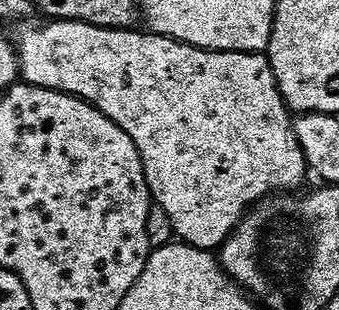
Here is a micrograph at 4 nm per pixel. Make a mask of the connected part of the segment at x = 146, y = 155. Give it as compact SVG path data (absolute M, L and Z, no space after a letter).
M53 20L48 24L50 26L46 30L37 30L34 34L27 35L25 43L19 46L20 77L28 85L41 86L45 90L60 90L62 94L71 94L83 99L100 114L107 116L120 130L127 132L127 136L131 136L145 169L150 199L156 205L157 202L161 205L162 212L169 217L169 222L173 225L174 232L181 237L178 239L182 243L190 243L200 250L216 251L225 242L231 227L244 217L243 210L248 211L254 204L260 203L274 192L293 192L293 189L304 180L305 174L307 175L305 153L301 150L297 134L293 131L294 119L291 117L289 107L281 99L273 69L264 53L225 53L219 50L205 50L152 32L133 34L137 32L132 29L114 30L72 20Z

